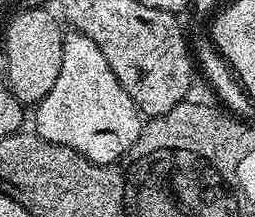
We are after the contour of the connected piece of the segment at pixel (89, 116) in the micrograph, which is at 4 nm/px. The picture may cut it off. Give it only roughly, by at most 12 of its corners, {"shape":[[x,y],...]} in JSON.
{"shape":[[64,40],[35,133],[106,166],[143,118],[95,40]]}

